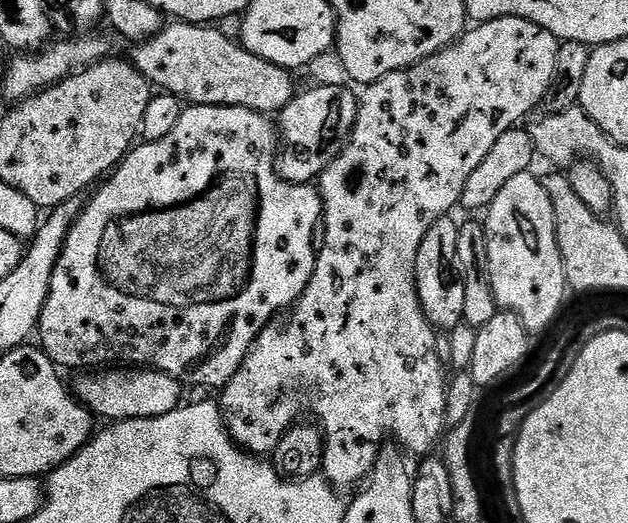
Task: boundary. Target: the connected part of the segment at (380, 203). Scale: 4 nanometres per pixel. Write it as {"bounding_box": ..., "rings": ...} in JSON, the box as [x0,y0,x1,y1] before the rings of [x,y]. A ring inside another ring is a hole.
{"bounding_box":[217,17,561,491],"rings":[[[492,17],[476,25],[479,25],[476,29],[468,28],[462,37],[445,46],[441,52],[434,53],[432,57],[418,61],[407,69],[393,71],[385,75],[385,79],[374,81],[362,90],[357,119],[347,144],[317,179],[317,188],[323,200],[323,219],[321,244],[317,249],[313,279],[309,279],[305,291],[290,310],[291,318],[288,319],[287,326],[282,329],[279,323],[272,323],[259,332],[258,339],[252,343],[237,375],[229,379],[229,383],[223,386],[217,397],[223,426],[231,440],[239,448],[254,455],[271,455],[282,437],[300,420],[298,417],[303,417],[306,413],[316,417],[319,421],[315,421],[323,437],[321,473],[327,484],[339,491],[344,491],[343,489],[350,485],[358,486],[370,478],[371,468],[375,466],[380,448],[388,439],[408,454],[416,453],[416,458],[419,459],[426,458],[434,450],[431,448],[440,444],[445,433],[445,395],[449,381],[446,376],[443,378],[443,365],[439,362],[438,351],[435,350],[436,330],[425,319],[417,295],[417,251],[429,227],[433,227],[433,223],[448,216],[452,212],[450,209],[459,205],[461,191],[465,191],[465,179],[469,179],[469,175],[473,175],[473,171],[481,164],[481,159],[489,155],[493,143],[497,143],[497,139],[501,139],[505,131],[516,128],[522,122],[519,121],[522,117],[530,118],[530,113],[542,106],[545,91],[549,91],[549,83],[553,79],[553,67],[557,67],[557,51],[561,42],[556,34],[545,31],[542,25],[528,21],[525,17]]]}

